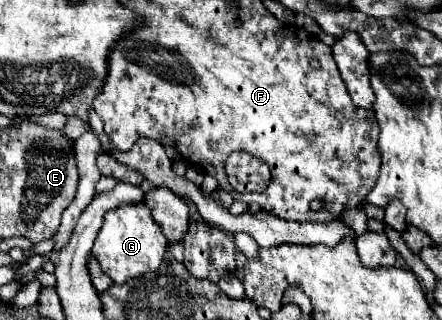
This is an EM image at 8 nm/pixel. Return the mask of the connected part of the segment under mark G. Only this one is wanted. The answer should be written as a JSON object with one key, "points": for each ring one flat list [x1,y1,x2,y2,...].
{"points":[[146,203,118,207,118,211,108,211,104,215,104,225,98,231,92,255,98,259,102,273,106,273,114,283,126,283,128,279,140,277,148,271,156,271,162,263,166,251,166,237,158,223,154,223]]}

